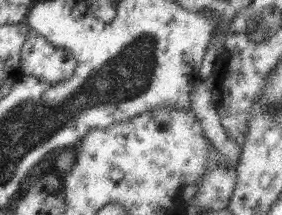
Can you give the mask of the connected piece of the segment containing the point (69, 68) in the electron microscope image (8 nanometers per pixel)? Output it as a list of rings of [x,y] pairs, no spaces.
[[[29,30],[20,56],[20,70],[24,75],[52,85],[70,78],[77,66],[69,50],[53,47],[34,30]]]

